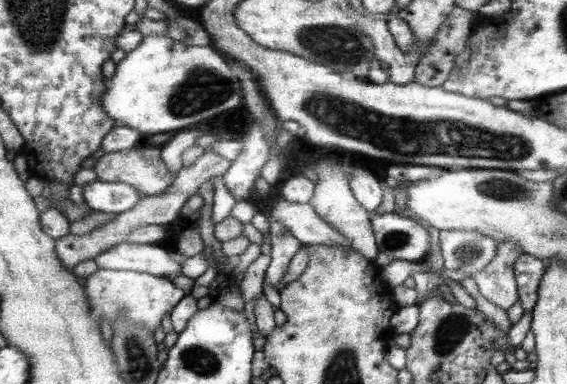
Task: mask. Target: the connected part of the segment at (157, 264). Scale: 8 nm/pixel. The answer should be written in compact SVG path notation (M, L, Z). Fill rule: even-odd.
M124 240L100 252L94 259L99 269L137 271L155 276L180 275L181 259L157 244L141 244Z

